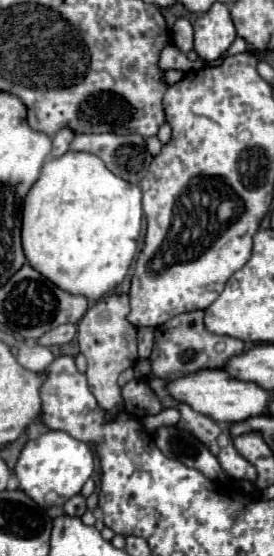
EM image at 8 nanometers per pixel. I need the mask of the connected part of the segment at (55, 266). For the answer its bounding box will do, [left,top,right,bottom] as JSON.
[21,151,141,303]

